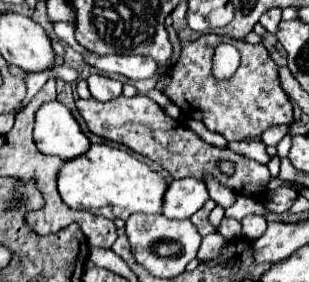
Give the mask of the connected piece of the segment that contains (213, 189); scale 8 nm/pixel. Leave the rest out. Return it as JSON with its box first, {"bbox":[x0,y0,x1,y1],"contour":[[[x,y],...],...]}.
{"bbox":[205,175,237,209],"contour":[[[205,175],[205,183],[207,183],[207,189],[209,189],[209,195],[211,195],[211,199],[217,203],[217,205],[221,205],[223,209],[227,209],[227,207],[231,207],[233,203],[235,203],[235,199],[237,199],[237,195],[229,189],[229,187],[221,187],[211,175]]]}

